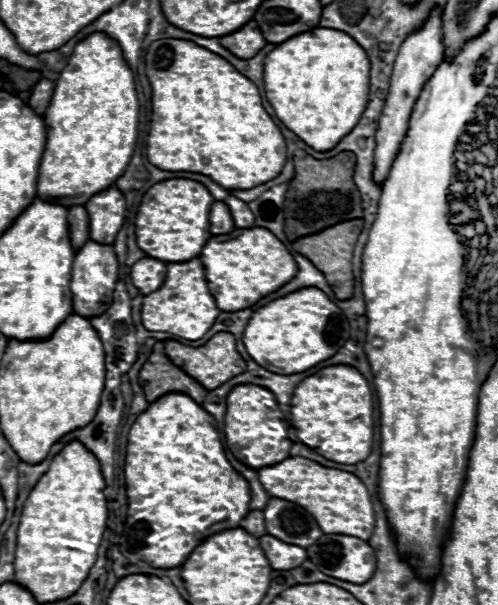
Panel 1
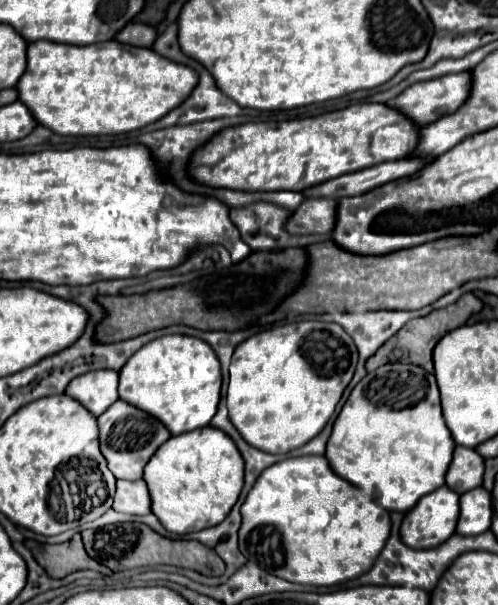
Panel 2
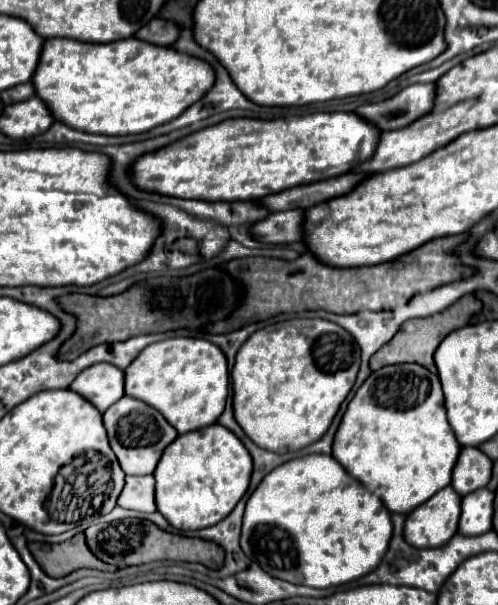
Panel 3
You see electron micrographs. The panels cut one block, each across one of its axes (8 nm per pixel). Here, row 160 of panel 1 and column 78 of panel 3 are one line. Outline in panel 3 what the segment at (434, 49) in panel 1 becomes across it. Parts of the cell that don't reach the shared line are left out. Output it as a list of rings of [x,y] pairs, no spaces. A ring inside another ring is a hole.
[[[94,364],[76,376],[70,390],[88,398],[100,412],[106,412],[124,396],[124,372],[114,364]]]

